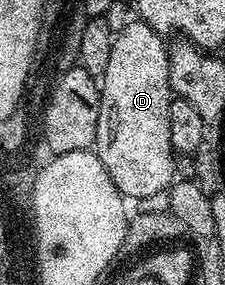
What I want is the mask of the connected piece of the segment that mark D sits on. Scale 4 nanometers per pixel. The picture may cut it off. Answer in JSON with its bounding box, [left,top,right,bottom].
[94,18,174,198]

